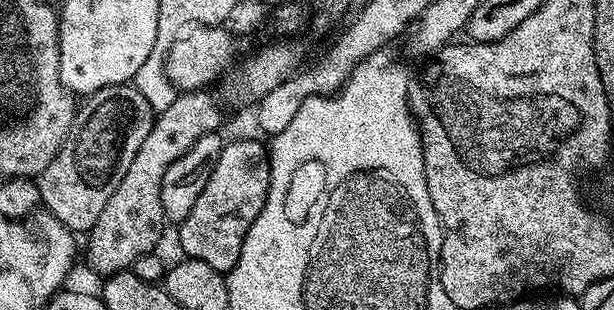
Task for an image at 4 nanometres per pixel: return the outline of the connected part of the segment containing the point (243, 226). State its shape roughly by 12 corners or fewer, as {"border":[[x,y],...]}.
{"border":[[225,141],[178,226],[187,257],[236,269],[268,195],[270,150]]}

